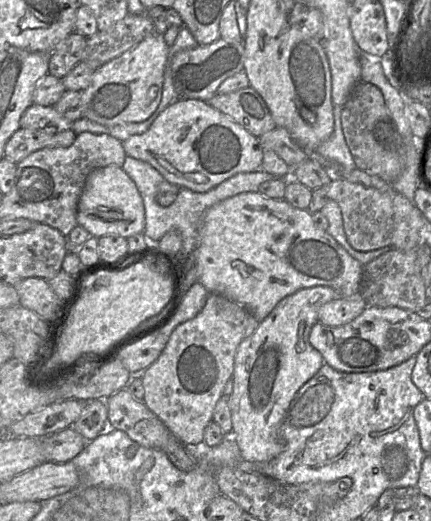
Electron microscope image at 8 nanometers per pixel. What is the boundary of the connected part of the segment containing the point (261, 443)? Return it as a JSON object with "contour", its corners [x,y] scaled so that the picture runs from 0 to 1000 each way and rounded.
{"contour":[[[729,549],[691,557],[654,574],[631,599],[603,618],[594,635],[566,651],[545,679],[541,754],[534,766],[541,825],[536,837],[550,848],[561,877],[578,887],[619,887],[657,864],[650,821],[691,749],[754,699],[747,679],[731,670],[717,645],[724,628],[740,618],[742,589],[791,572],[787,560],[759,549]]]}

